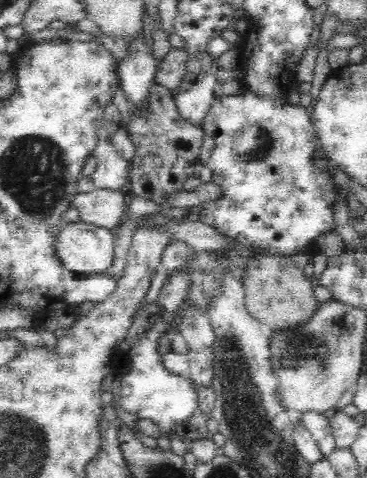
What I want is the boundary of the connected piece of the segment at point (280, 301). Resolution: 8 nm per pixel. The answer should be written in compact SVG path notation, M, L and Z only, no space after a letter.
M253 253L253 258L245 263L241 280L249 314L258 322L268 325L274 333L292 330L294 326L304 326L320 307L321 302L315 298L310 279L289 257Z

